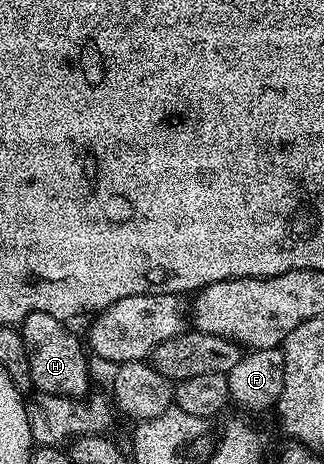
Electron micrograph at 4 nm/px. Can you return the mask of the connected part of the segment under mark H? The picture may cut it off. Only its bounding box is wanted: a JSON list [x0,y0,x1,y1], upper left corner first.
[21,312,91,400]

